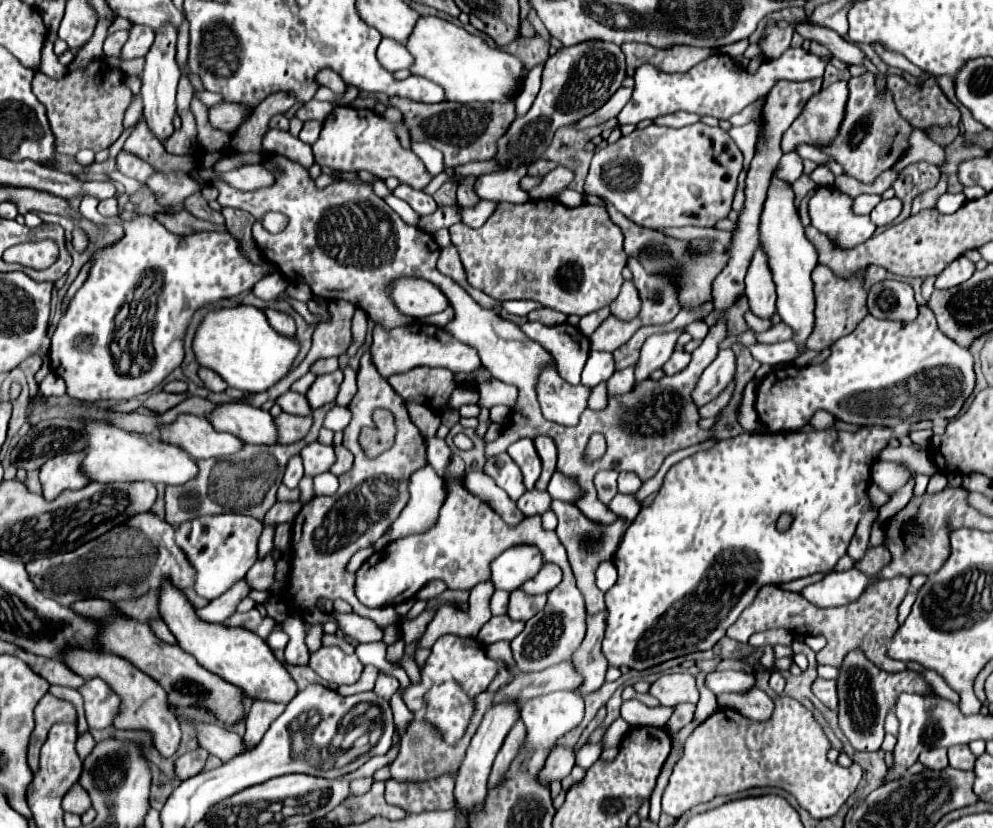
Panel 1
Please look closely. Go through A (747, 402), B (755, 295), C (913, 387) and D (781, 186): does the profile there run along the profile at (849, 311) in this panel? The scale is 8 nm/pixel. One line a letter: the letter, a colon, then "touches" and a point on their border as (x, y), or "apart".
A: apart
B: apart
C: touches (849, 333)
D: touches (814, 306)

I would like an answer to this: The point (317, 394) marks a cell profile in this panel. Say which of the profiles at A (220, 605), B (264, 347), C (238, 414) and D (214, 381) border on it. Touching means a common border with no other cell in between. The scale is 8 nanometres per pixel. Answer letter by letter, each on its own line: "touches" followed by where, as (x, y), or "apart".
A: apart
B: apart
C: apart
D: apart

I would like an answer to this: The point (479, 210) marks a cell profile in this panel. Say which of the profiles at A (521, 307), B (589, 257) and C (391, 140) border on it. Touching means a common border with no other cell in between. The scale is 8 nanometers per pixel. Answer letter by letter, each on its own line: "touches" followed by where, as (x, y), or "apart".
A: apart
B: touches (483, 224)
C: apart

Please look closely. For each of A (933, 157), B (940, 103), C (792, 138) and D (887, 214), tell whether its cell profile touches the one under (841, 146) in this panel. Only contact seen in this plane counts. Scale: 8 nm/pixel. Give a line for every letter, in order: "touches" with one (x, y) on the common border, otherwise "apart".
A: touches (907, 149)
B: touches (897, 107)
C: touches (843, 118)
D: apart

